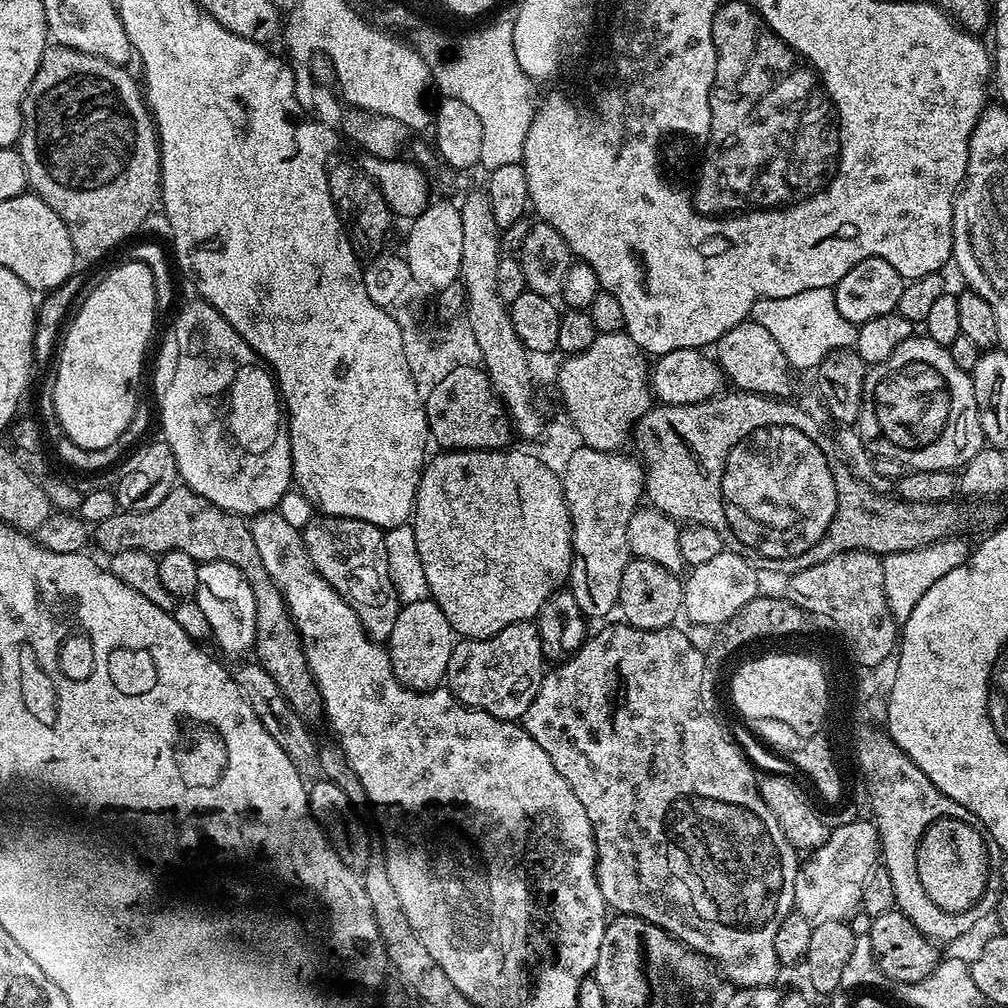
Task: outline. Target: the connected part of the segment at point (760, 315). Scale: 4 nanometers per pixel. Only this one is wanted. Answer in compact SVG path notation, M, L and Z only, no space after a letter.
M831 288L806 290L789 298L760 299L752 307L750 318L770 330L786 354L789 365L796 370L815 369L835 349L852 348L857 342L858 326L841 317L836 293Z

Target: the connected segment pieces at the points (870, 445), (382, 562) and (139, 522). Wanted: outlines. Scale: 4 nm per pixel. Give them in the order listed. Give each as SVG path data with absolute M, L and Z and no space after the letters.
M913 334L906 342L902 342L902 346L898 346L898 350L894 350L894 354L890 354L890 358L886 358L886 362L869 367L862 390L862 410L858 421L858 431L860 441L864 443L865 448L872 453L873 457L880 459L881 456L884 460L893 460L896 464L905 464L906 467L904 468L908 470L946 472L959 470L964 467L966 462L970 462L970 458L974 458L974 454L978 454L978 450L985 447L986 444L982 434L982 426L978 422L978 406L974 398L971 375L958 370L958 366L954 366L954 358L950 358L947 347L934 342L926 334Z
M321 515L319 519L310 521L302 528L304 545L310 554L312 564L322 574L322 578L326 578L326 582L330 582L332 589L343 600L347 600L354 611L360 615L360 620L364 623L364 631L377 642L387 641L390 630L394 630L394 622L398 622L402 603L399 594L396 593L394 582L391 581L388 569L386 542L384 541L385 529L365 520L345 516Z
M177 486L170 490L170 494L166 494L166 498L162 498L162 502L158 502L158 506L150 510L118 510L110 514L110 518L94 525L94 542L95 538L97 546L105 554L138 548L153 554L182 550L198 562L225 560L238 566L240 573L250 582L256 599L255 659L274 678L274 682L278 682L290 706L305 721L312 722L315 716L321 715L320 691L312 671L308 669L300 633L288 612L284 595L266 572L266 566L262 566L262 558L258 558L258 546L254 546L252 530L245 517L214 506L214 502L202 498L194 490Z

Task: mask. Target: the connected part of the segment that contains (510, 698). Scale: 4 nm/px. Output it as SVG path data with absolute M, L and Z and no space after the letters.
M524 621L486 639L459 639L451 650L445 679L448 690L464 705L514 722L524 716L537 696L545 671L541 635L535 621Z

